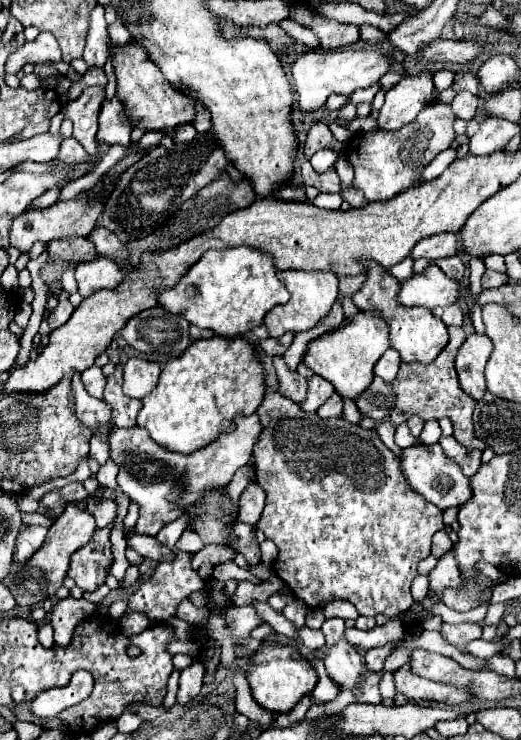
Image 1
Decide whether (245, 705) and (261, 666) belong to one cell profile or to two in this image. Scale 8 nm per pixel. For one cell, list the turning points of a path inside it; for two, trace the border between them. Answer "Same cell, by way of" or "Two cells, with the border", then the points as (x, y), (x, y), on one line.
Two cells, with the border (245, 673), (251, 688), (253, 699), (262, 708), (264, 708), (264, 710), (273, 712), (275, 715)

